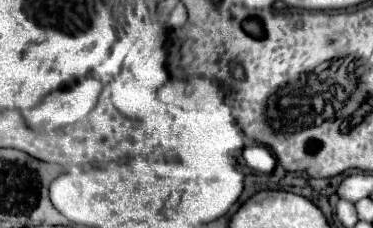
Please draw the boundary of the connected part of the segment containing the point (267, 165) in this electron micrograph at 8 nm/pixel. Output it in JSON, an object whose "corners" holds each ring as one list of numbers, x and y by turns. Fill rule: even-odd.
{"corners":[[251,144,243,150,243,158,247,162,247,166,259,174,271,174,275,170,275,158,271,156,271,152,261,146,261,144]]}

